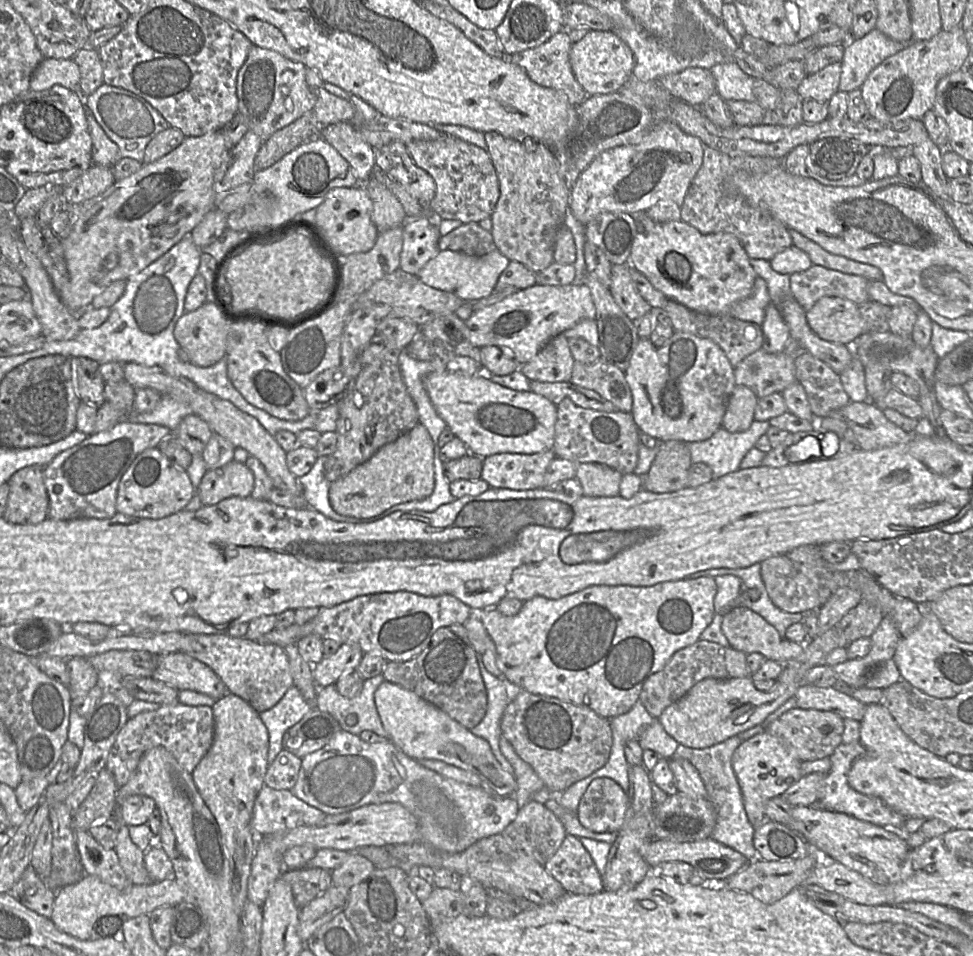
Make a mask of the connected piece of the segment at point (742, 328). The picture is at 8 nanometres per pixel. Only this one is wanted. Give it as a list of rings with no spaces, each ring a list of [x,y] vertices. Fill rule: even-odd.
[[[669,299],[666,300],[659,311],[664,312],[670,318],[675,332],[690,333],[716,343],[724,352],[733,368],[744,358],[762,348],[763,333],[761,326],[752,322],[738,320],[729,315],[712,315],[695,312]]]

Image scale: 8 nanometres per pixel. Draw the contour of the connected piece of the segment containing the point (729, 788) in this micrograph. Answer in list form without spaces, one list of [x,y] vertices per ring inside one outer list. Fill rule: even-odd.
[[[735,735],[718,744],[702,749],[689,748],[679,744],[672,758],[688,760],[697,769],[703,780],[708,799],[716,810],[716,823],[709,838],[740,852],[751,862],[759,859],[757,850],[753,845],[755,828],[748,820],[741,789],[732,767],[733,754],[742,742],[742,739]]]

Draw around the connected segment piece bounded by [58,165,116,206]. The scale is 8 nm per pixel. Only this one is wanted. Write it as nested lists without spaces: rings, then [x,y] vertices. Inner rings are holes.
[[[92,165],[68,186],[58,189],[62,191],[66,206],[78,204],[105,193],[115,181],[112,167]]]

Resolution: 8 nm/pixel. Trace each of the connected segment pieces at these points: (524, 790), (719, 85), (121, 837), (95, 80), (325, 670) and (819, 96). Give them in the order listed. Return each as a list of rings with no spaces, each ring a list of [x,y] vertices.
[[[502,735],[499,739],[499,747],[514,769],[513,774],[516,780],[515,800],[520,808],[532,799],[535,792],[544,787],[543,781],[531,765],[518,756],[510,742]]]
[[[719,63],[709,70],[715,79],[716,93],[725,101],[756,102],[753,93],[755,79],[747,75],[736,63]]]
[[[118,822],[114,850],[131,883],[147,885],[153,882],[144,865],[144,852],[132,841],[128,826],[121,822]]]
[[[81,49],[74,56],[74,62],[81,73],[78,92],[82,97],[87,97],[104,84],[103,68],[98,50]]]
[[[343,643],[335,653],[323,656],[312,668],[317,686],[321,688],[335,684],[339,677],[357,668],[363,654],[357,644]]]
[[[836,62],[814,74],[807,75],[797,87],[797,94],[802,100],[828,102],[838,91],[841,71],[841,63]]]

